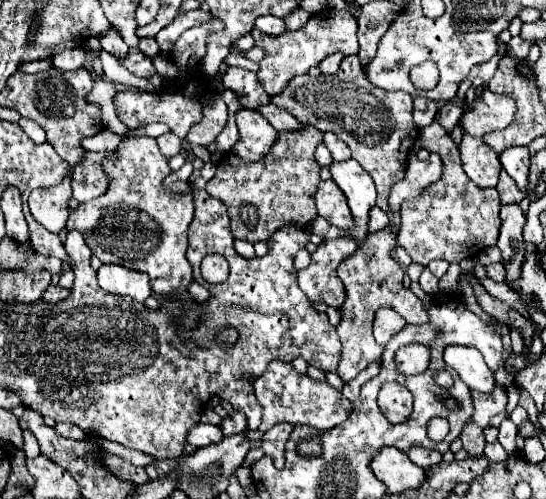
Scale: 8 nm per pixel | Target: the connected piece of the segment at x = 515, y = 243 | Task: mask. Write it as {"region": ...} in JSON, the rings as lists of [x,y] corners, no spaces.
{"region":[[[507,204],[501,206],[501,232],[497,240],[497,248],[503,256],[505,266],[505,284],[513,288],[511,284],[521,276],[521,266],[525,262],[525,240],[523,240],[523,224],[525,216],[519,208],[519,204]]]}

